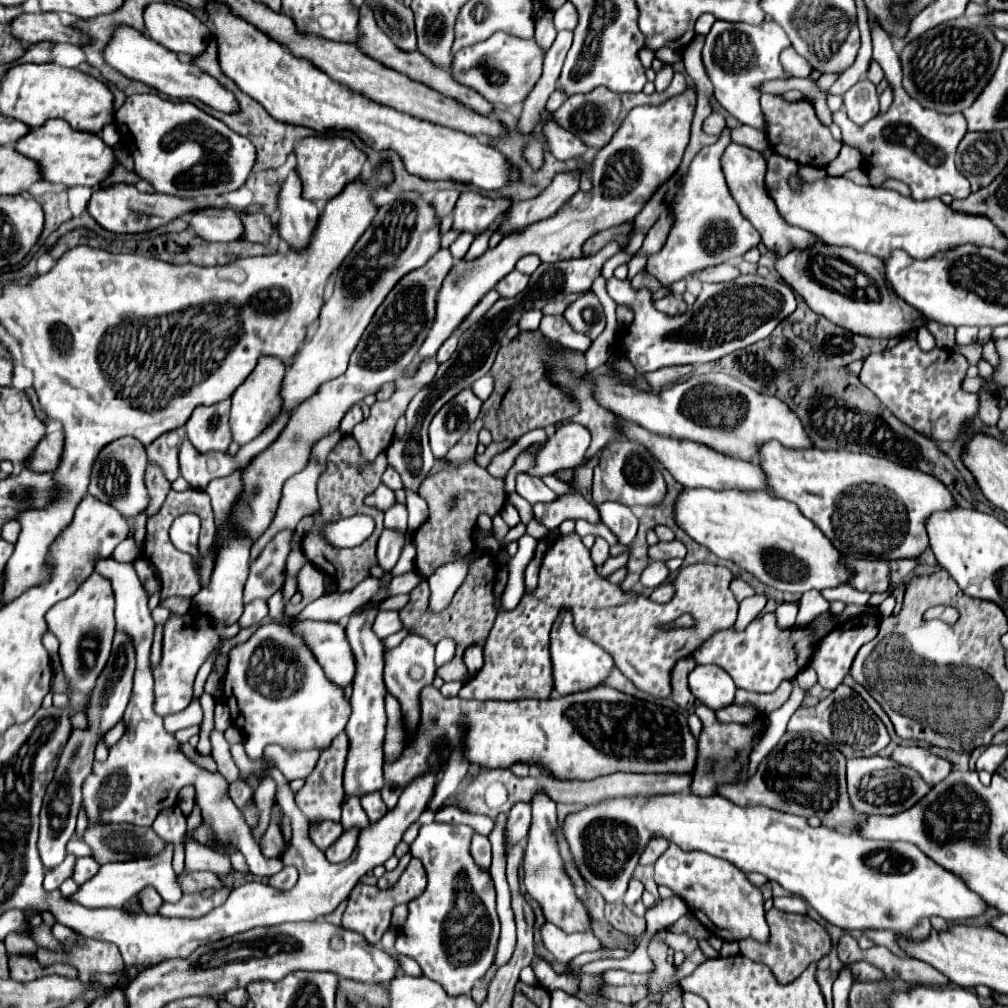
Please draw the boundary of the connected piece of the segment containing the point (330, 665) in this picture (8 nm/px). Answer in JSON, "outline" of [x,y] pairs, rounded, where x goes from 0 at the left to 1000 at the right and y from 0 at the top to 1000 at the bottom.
{"outline":[[[281,584],[273,586],[267,594],[267,612],[271,616],[275,616],[277,620],[285,620],[293,630],[299,630],[303,640],[307,642],[307,646],[311,648],[311,652],[314,654],[314,658],[320,662],[324,674],[334,680],[334,682],[344,682],[350,676],[352,670],[352,654],[348,648],[348,642],[342,634],[342,626],[336,618],[328,618],[328,616],[311,616],[311,614],[295,614],[295,610],[285,610],[283,608],[283,594],[281,594]]]}

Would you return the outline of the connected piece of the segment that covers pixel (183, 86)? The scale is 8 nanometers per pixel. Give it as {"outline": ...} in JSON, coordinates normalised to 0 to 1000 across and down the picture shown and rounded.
{"outline":[[[118,25],[112,29],[112,35],[110,35],[106,47],[102,49],[102,59],[106,64],[116,68],[124,76],[146,82],[148,86],[154,86],[168,96],[197,98],[199,102],[203,102],[215,110],[221,110],[221,112],[235,110],[235,100],[233,100],[231,92],[225,90],[223,86],[219,86],[209,74],[205,74],[191,63],[180,59],[176,53],[164,49],[160,43],[148,39],[146,35],[142,35],[140,31],[128,27],[128,25]]]}

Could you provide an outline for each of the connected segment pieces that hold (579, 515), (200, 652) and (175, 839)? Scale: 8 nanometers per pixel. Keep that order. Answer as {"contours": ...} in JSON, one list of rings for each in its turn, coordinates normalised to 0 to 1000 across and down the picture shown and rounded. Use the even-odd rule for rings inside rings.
{"contours":[[[[564,479],[564,483],[568,485],[566,489],[555,491],[547,499],[531,499],[529,501],[531,515],[537,517],[543,525],[555,523],[555,519],[559,519],[561,515],[580,515],[590,521],[596,519],[594,507],[584,497],[580,497],[580,493],[572,485],[572,481]]],[[[188,608],[184,612],[170,610],[170,614],[166,616],[164,626],[162,626],[162,654],[160,654],[160,658],[156,662],[152,662],[152,672],[154,672],[154,705],[160,711],[164,711],[168,707],[178,707],[178,705],[182,705],[189,697],[193,670],[195,670],[197,662],[201,660],[201,656],[205,654],[205,650],[215,640],[215,636],[217,636],[217,632],[211,626],[209,614],[205,610],[191,610],[191,612],[188,612]]],[[[176,799],[168,801],[168,803],[162,803],[156,809],[156,813],[152,814],[152,822],[165,835],[174,838],[172,862],[176,866],[180,866],[182,864],[182,846],[184,846],[184,842],[182,842],[182,828],[184,828],[184,809],[182,809],[182,805]]]]}

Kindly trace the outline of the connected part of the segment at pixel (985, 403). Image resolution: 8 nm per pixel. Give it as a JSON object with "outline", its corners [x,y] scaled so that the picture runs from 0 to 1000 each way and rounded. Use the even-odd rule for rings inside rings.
{"outline":[[[973,390],[973,404],[971,404],[971,414],[977,422],[989,422],[991,416],[991,404],[989,404],[989,392]]]}

